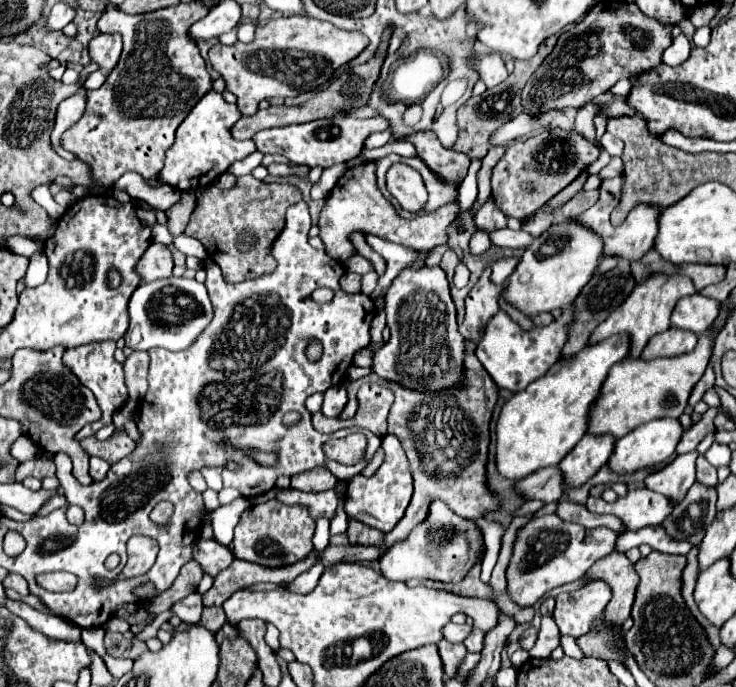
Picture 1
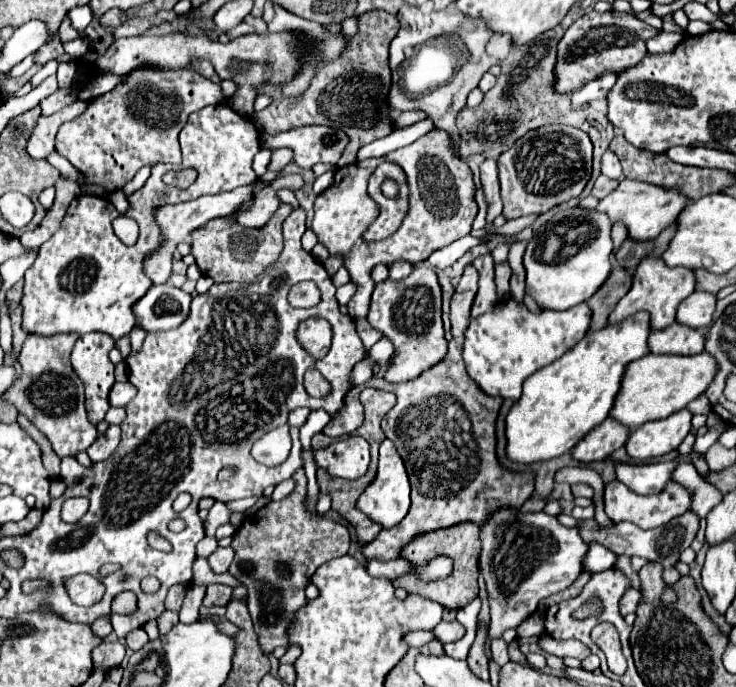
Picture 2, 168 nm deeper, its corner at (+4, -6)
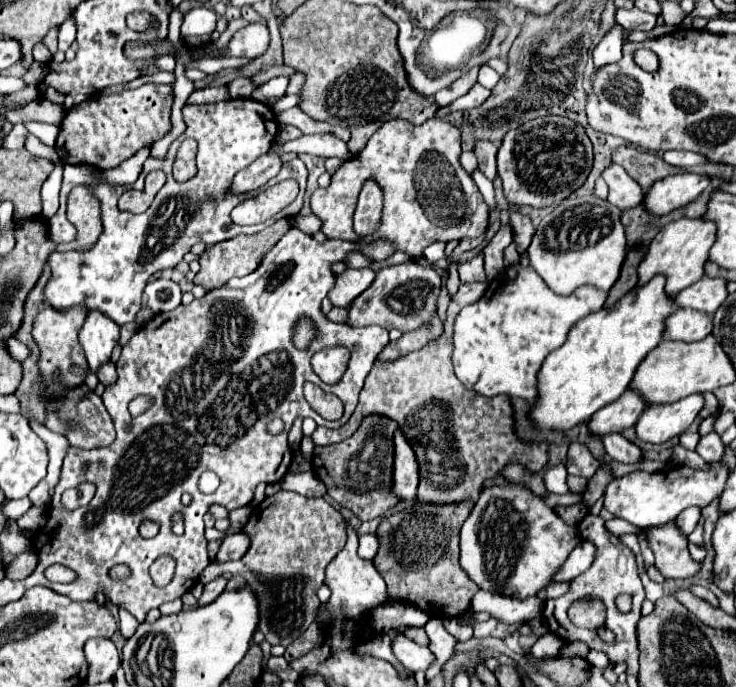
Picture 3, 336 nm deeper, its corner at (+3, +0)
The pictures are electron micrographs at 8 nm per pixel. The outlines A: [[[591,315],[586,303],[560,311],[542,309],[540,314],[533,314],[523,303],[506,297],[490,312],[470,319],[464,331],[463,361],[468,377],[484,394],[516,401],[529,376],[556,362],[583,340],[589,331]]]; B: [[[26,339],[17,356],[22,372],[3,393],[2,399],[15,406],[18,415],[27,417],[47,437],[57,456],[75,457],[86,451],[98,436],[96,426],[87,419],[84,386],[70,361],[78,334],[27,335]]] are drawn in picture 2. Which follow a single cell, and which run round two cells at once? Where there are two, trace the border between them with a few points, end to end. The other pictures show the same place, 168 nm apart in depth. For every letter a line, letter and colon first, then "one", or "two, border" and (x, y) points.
A: one
B: one

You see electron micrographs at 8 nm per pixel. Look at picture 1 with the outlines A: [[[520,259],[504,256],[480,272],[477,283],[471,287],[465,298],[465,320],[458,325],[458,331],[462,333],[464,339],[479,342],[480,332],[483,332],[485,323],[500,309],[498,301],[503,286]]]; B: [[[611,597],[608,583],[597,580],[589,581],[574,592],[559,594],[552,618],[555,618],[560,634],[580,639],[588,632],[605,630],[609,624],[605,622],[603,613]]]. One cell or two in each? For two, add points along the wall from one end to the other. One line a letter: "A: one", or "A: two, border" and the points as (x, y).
A: two, border (491, 267), (488, 277), (496, 285), (502, 287)
B: one

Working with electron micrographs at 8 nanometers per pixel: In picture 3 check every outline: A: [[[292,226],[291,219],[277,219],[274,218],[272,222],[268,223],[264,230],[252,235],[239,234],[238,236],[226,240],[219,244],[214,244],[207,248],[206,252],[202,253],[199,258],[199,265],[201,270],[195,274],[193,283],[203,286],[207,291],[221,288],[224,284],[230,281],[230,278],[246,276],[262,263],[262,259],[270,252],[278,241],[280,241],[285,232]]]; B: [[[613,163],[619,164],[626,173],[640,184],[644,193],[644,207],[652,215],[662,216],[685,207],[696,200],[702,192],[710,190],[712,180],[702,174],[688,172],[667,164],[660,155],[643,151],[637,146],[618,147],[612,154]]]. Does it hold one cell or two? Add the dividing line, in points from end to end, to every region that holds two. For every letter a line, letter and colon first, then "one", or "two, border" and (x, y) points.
A: one
B: two, border (681, 170), (658, 179), (644, 190)

